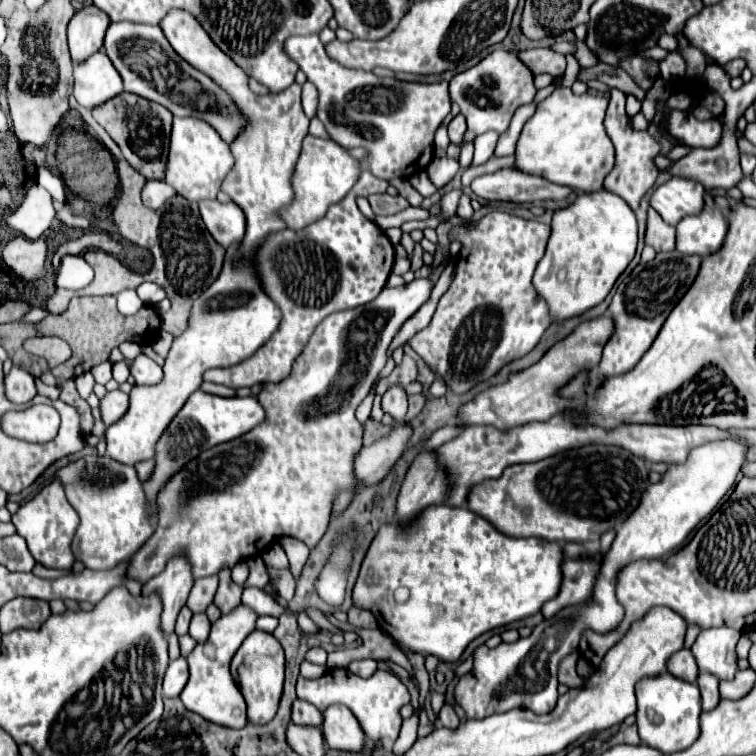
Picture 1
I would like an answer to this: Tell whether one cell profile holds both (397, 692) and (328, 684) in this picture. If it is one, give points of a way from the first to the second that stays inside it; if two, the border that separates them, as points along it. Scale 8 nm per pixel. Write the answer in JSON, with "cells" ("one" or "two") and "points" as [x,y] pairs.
{"cells":"one","points":[[387,711],[369,706]]}

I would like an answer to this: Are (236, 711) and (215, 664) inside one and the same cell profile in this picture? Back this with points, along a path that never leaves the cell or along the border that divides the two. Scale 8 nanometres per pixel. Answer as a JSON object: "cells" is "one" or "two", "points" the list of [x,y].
{"cells":"one","points":[[233,697]]}

